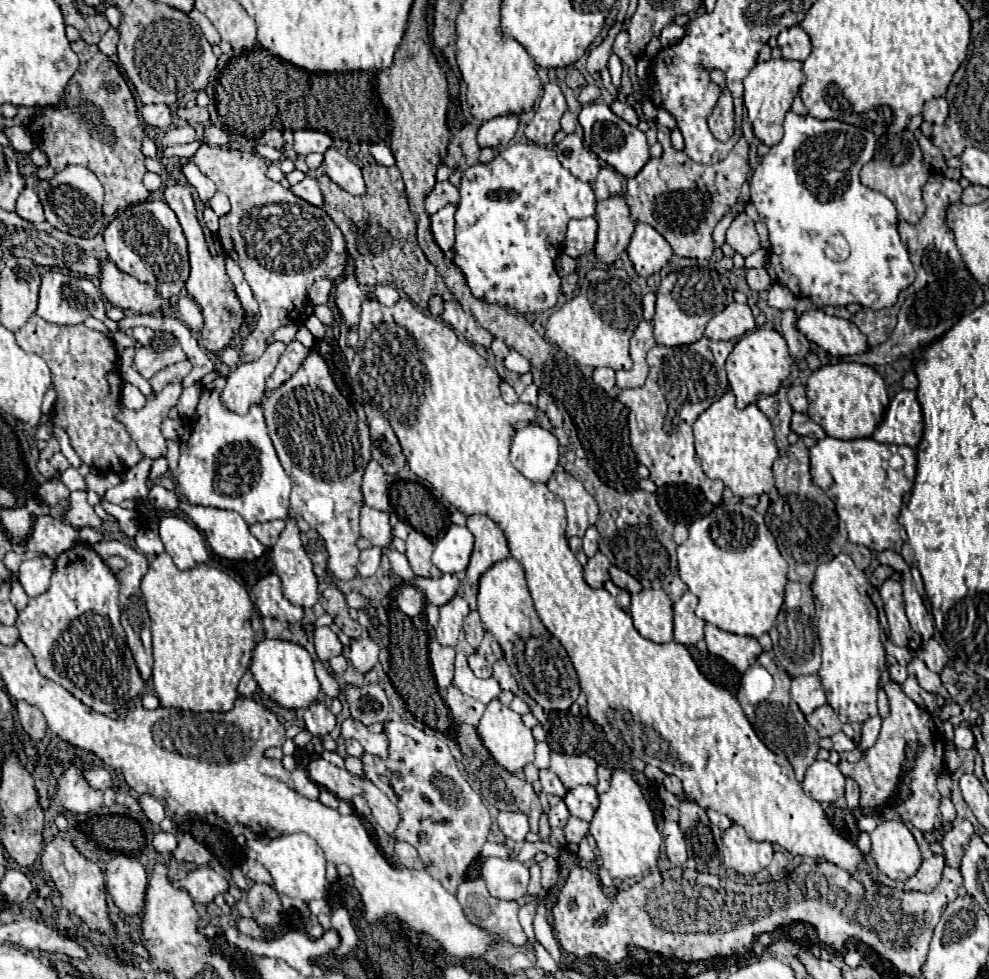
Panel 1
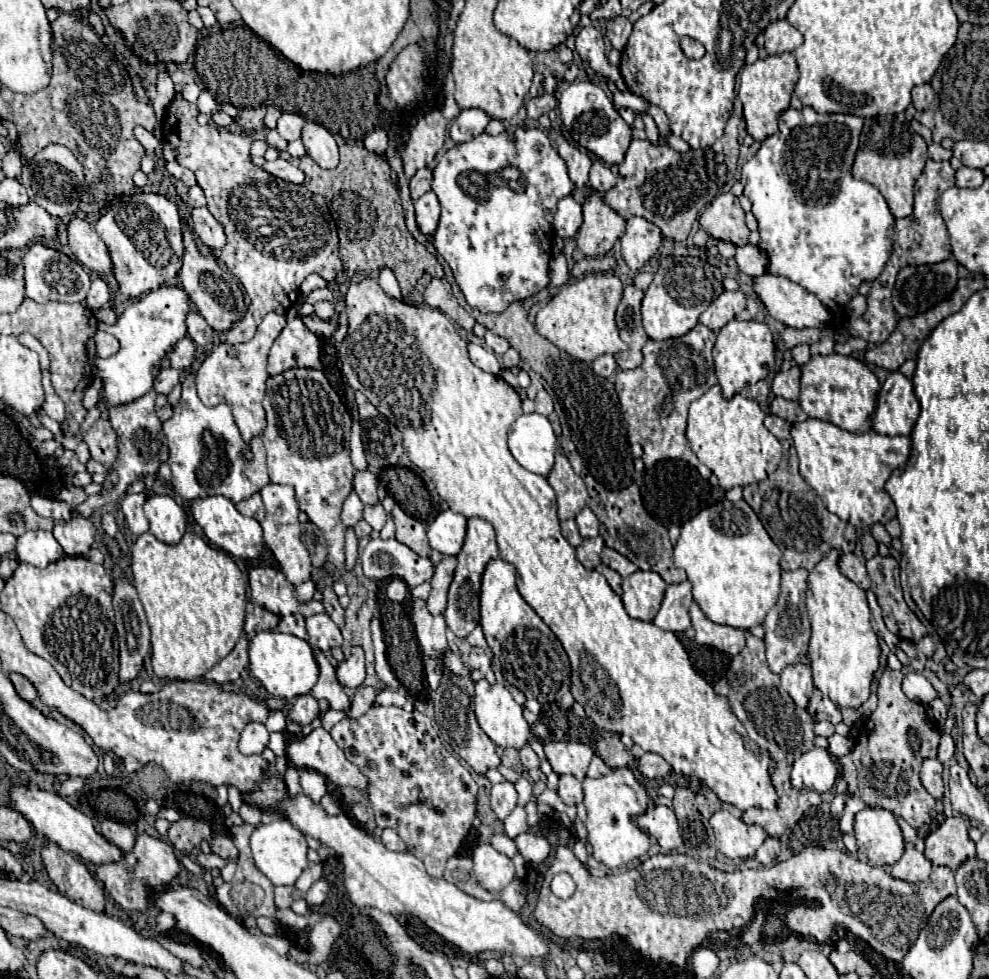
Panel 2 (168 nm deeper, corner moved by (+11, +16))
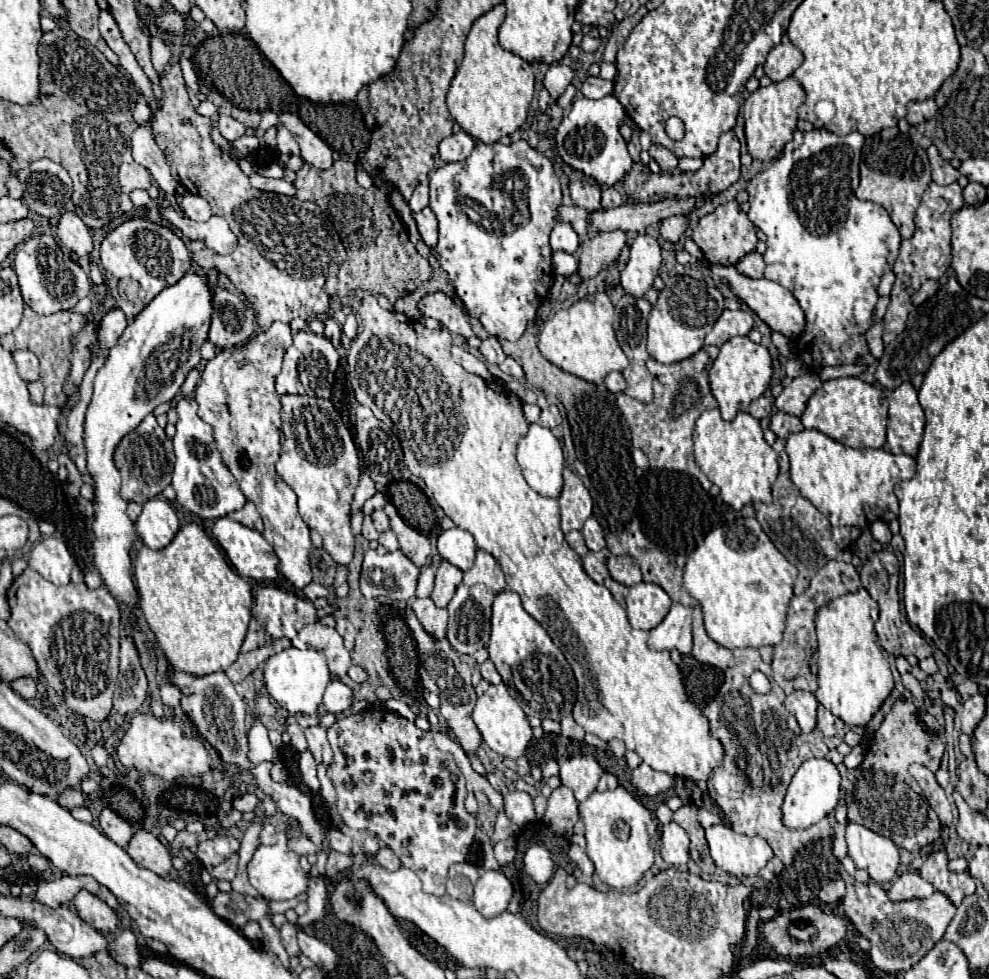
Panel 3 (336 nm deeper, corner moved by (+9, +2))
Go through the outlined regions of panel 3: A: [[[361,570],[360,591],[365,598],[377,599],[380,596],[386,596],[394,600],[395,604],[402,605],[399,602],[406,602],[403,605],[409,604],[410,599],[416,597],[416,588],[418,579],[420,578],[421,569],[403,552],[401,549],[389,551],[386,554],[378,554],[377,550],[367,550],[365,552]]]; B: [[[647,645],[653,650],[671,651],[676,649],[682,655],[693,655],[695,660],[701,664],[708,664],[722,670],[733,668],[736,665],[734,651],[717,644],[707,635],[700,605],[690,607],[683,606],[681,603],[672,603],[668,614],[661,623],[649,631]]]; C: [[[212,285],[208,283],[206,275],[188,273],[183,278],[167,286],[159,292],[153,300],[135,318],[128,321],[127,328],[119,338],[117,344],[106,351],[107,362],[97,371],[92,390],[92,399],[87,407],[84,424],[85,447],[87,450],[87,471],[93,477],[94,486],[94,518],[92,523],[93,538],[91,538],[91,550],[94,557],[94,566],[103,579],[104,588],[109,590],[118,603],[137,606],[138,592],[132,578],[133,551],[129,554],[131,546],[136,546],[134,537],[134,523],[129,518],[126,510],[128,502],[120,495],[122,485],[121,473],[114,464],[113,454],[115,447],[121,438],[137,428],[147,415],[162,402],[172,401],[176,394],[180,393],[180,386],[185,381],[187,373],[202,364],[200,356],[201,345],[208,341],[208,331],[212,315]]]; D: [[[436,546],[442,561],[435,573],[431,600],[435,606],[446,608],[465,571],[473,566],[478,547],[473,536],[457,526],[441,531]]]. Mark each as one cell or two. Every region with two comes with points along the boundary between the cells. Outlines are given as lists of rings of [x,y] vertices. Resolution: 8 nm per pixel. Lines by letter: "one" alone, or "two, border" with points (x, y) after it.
A: one
B: two, border (694, 607), (691, 613), (692, 654)
C: one
D: two, border (442, 560), (446, 559), (464, 572)

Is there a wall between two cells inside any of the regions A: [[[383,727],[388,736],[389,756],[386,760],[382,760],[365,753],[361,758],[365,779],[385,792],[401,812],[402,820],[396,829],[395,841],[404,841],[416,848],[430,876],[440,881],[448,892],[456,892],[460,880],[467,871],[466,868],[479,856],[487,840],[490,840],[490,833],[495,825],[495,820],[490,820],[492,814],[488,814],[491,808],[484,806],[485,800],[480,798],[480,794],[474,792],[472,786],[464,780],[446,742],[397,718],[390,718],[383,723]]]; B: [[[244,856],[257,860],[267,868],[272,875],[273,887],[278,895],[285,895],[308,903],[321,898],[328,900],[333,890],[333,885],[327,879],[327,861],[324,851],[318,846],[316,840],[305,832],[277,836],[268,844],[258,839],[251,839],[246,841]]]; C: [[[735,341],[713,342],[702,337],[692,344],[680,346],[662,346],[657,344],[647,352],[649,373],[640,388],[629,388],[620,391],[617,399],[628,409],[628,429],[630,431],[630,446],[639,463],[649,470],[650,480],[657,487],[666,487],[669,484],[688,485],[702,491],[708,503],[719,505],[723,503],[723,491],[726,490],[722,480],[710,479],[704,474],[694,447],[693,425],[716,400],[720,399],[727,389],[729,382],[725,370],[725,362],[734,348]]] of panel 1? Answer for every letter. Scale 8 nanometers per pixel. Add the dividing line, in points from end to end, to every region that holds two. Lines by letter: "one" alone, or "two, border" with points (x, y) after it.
A: one
B: one
C: one

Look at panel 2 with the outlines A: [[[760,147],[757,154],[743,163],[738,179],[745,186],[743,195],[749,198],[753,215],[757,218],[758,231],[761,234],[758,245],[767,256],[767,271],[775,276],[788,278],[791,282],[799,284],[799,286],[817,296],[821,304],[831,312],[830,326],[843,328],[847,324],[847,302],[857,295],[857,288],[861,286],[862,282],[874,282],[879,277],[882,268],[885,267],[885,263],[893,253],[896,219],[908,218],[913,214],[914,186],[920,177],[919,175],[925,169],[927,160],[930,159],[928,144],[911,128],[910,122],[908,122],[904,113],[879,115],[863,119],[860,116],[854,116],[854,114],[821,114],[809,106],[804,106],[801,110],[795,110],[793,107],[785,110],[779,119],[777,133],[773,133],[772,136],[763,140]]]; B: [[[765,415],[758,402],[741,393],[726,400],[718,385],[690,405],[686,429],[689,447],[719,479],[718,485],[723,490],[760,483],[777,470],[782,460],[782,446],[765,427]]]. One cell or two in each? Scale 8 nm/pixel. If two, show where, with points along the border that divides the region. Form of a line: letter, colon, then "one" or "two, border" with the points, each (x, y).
A: two, border (864, 119), (851, 174), (857, 179), (868, 181), (880, 193), (895, 219)
B: one

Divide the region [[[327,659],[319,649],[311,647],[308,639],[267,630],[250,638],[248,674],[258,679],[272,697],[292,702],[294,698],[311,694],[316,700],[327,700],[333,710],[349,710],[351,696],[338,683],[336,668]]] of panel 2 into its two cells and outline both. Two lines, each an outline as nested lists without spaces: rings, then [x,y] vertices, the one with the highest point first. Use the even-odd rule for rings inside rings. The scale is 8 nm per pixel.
[[[267,630],[250,638],[248,674],[260,681],[272,697],[284,698],[288,702],[294,698],[310,694],[320,676],[320,668],[314,647],[308,639],[293,634],[282,634]]]
[[[314,648],[314,651],[320,668],[320,676],[309,693],[316,700],[321,700],[321,698],[327,700],[329,707],[333,708],[333,710],[349,710],[351,696],[338,683],[336,668],[319,649]]]

